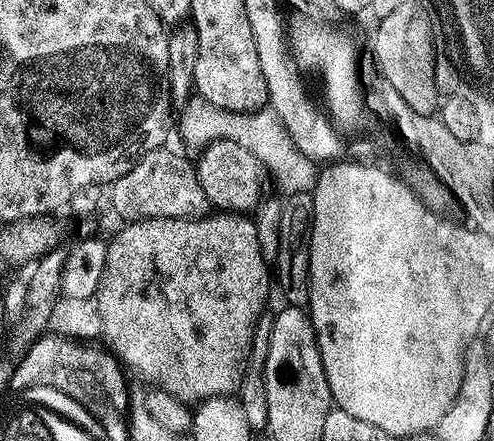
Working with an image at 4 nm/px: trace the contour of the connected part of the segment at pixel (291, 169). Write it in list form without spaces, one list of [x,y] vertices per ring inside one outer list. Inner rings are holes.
[[[193,94],[185,103],[188,104],[178,111],[178,131],[180,127],[180,139],[186,146],[203,149],[218,141],[234,141],[258,157],[258,161],[264,164],[265,172],[271,178],[272,175],[276,178],[285,196],[306,195],[316,187],[317,160],[309,157],[295,144],[286,125],[282,125],[282,121],[271,109],[256,111],[253,115],[234,113],[230,109],[210,105],[210,101],[197,94]]]

